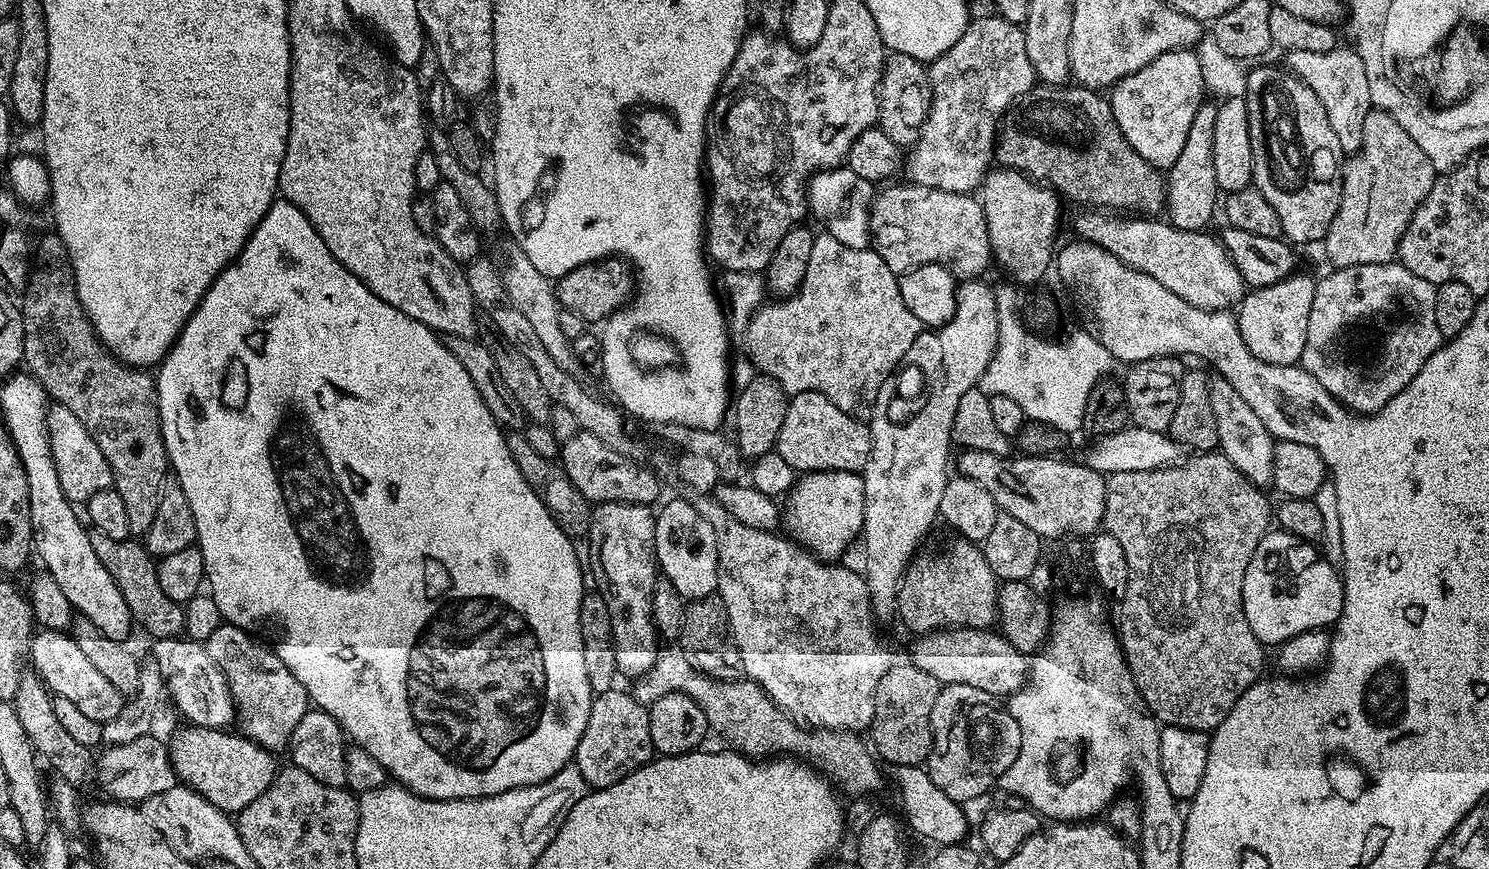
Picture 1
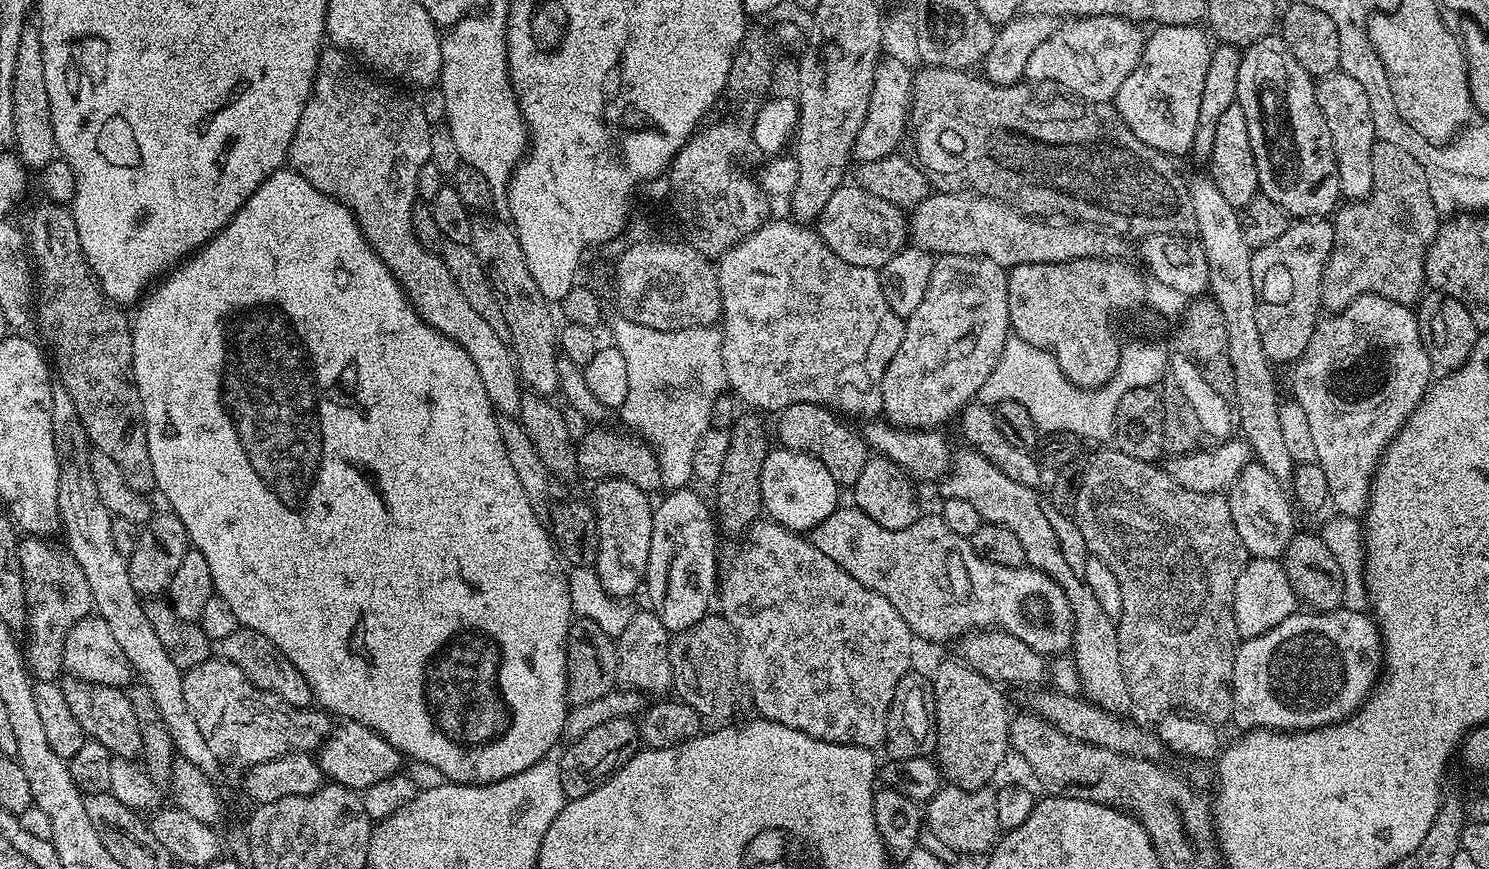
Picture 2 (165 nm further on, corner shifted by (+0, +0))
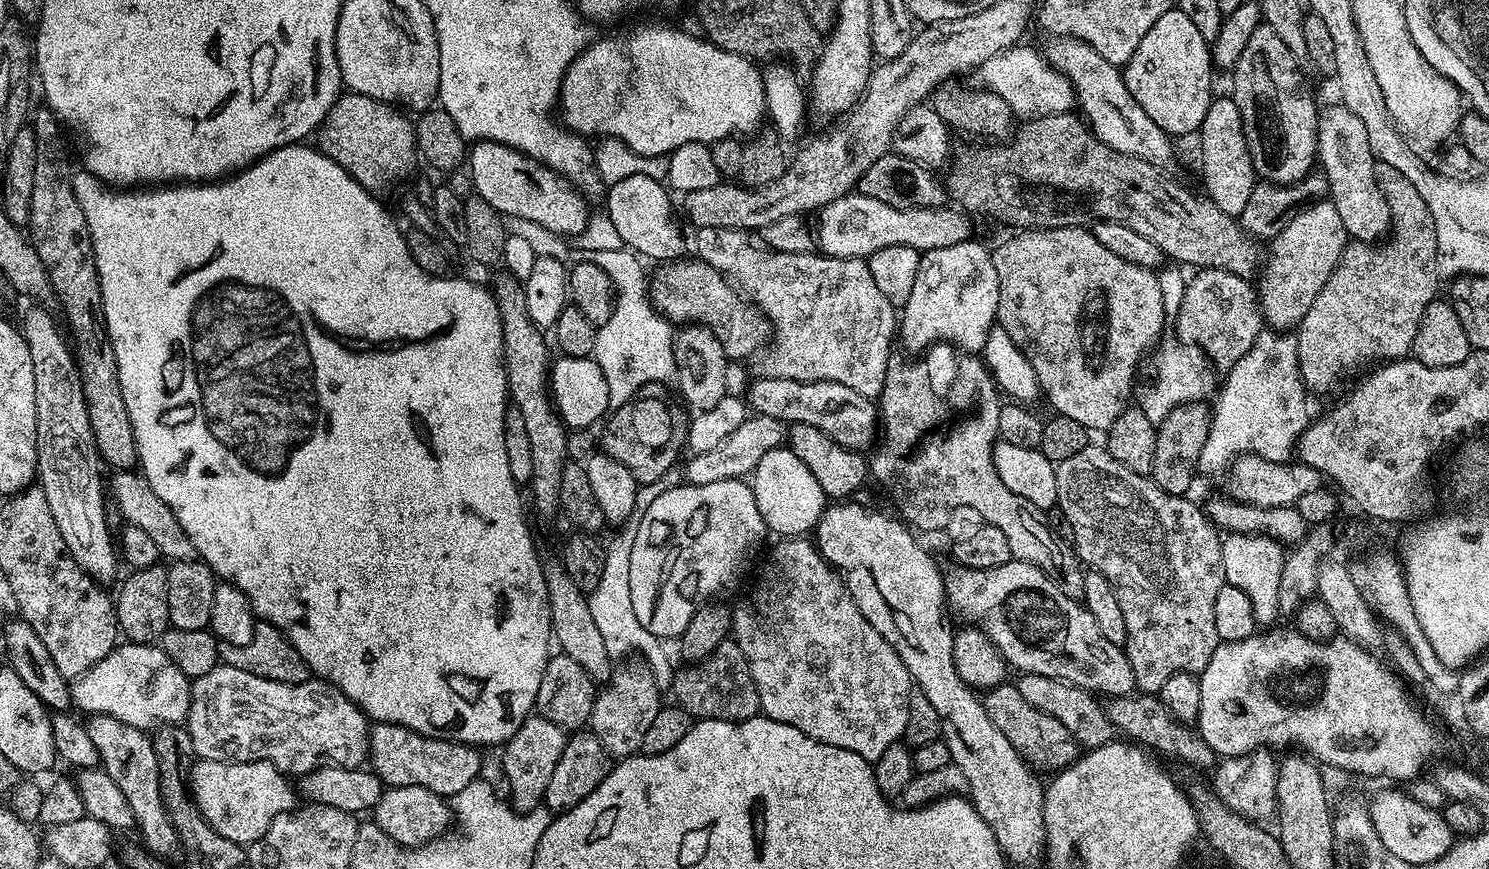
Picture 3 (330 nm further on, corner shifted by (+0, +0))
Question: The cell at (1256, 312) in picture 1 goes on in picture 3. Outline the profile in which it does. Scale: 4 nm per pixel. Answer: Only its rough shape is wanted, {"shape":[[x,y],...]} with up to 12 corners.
{"shape":[[1331,199],[1270,242],[1258,273],[1267,327],[1292,330],[1350,243]]}

